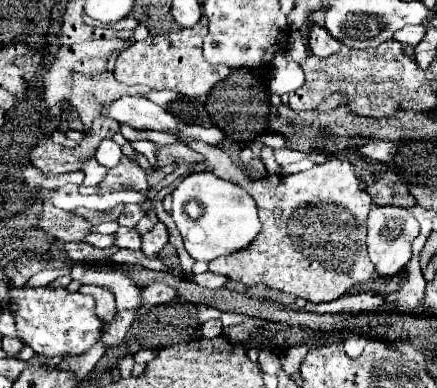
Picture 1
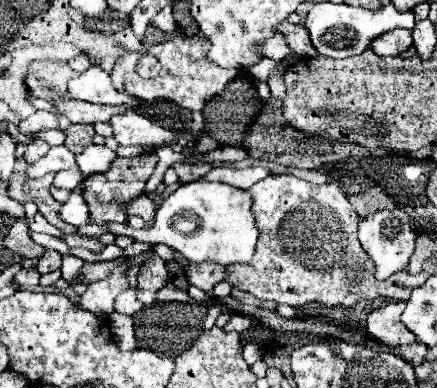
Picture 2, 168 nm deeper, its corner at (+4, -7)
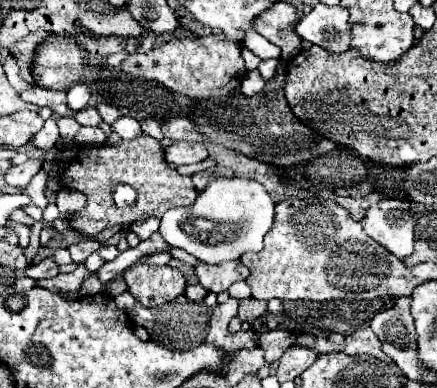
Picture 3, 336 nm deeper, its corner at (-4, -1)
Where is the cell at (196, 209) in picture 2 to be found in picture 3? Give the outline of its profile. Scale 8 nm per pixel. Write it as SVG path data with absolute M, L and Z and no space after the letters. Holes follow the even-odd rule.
M216 177L210 185L198 193L196 201L190 207L172 207L164 213L160 223L160 233L168 245L180 247L194 255L200 261L208 263L222 263L228 259L240 259L248 251L260 251L262 239L268 233L274 221L274 201L270 193L258 181L244 179L244 177Z

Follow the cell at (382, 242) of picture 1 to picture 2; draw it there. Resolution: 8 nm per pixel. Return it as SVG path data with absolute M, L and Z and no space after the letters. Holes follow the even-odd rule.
M394 209L394 211L378 211L378 213L372 213L364 219L360 219L358 239L364 247L364 251L372 257L372 261L376 265L376 277L388 279L392 273L406 269L408 259L414 251L416 233L410 227L410 217L402 209Z

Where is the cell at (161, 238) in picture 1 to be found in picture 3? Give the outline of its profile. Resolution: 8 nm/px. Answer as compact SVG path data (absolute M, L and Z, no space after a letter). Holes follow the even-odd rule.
M140 263L132 269L132 275L130 269L126 271L126 283L136 301L140 301L144 307L156 307L180 297L184 293L186 279L178 269L170 265L158 267Z

